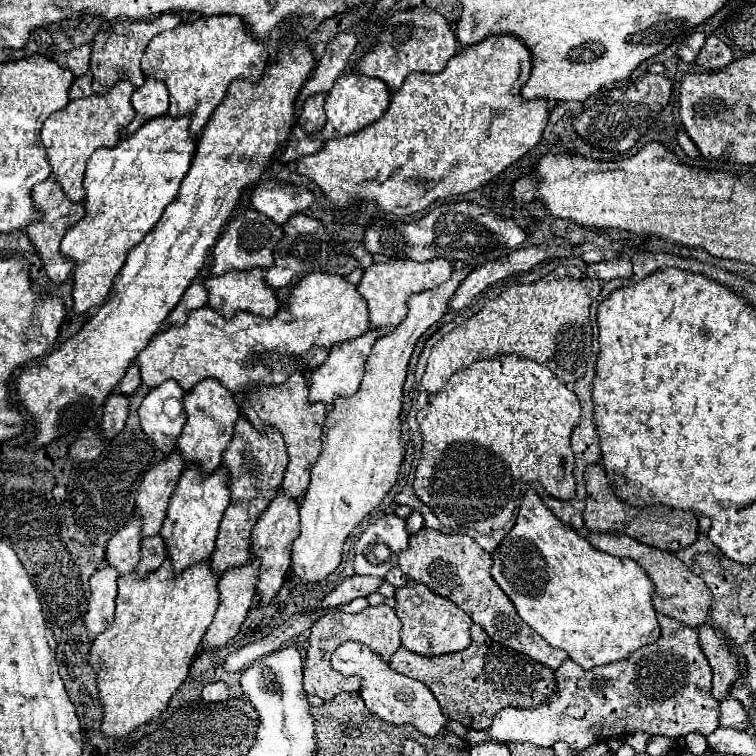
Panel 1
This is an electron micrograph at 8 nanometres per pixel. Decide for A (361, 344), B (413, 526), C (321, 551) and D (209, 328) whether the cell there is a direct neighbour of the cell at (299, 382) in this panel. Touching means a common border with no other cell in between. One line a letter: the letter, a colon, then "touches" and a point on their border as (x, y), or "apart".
A: touches (308, 394)
B: apart
C: touches (317, 457)
D: touches (278, 385)

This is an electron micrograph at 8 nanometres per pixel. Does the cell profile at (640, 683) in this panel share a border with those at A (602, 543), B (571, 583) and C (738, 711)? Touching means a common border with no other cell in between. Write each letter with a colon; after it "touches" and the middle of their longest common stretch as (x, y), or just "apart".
A: touches (676, 619)
B: touches (621, 659)
C: touches (719, 714)

